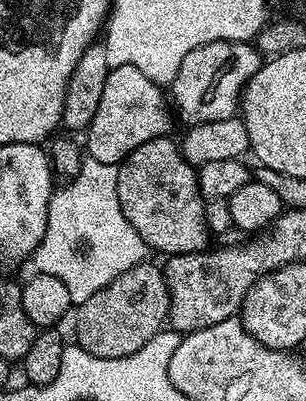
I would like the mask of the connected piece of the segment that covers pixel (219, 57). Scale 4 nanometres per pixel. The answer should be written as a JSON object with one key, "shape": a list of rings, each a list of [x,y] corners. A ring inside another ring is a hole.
{"shape":[[[212,42],[203,44],[187,56],[183,56],[183,64],[179,64],[179,72],[173,77],[171,102],[186,118],[186,123],[214,122],[234,117],[239,110],[239,99],[245,85],[255,76],[255,72],[263,61],[256,45],[249,42]]]}

